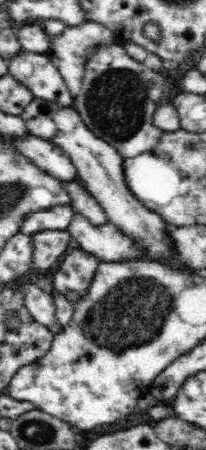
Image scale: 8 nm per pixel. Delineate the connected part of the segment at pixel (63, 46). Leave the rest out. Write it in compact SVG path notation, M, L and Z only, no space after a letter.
M95 22L84 23L80 27L67 26L52 40L46 56L58 68L68 90L76 97L81 89L83 67L87 63L88 55L98 45L116 42L112 30Z

